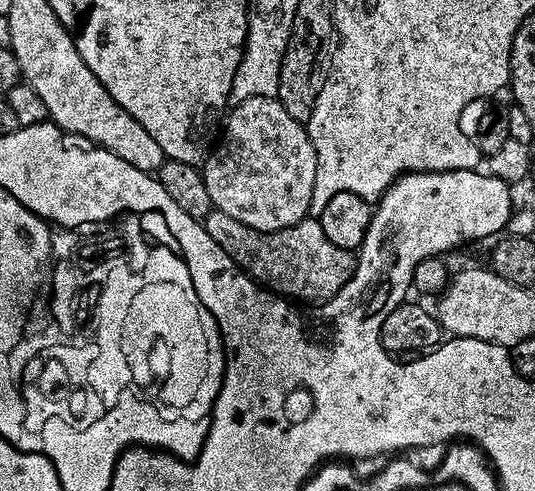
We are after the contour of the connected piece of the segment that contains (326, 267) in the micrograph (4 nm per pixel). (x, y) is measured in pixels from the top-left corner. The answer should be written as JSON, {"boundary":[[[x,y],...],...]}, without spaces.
{"boundary":[[[212,210],[205,219],[207,232],[227,252],[231,253],[235,263],[244,269],[248,276],[254,278],[258,283],[266,286],[272,292],[278,292],[280,296],[296,298],[300,296],[303,300],[330,301],[331,297],[344,288],[347,279],[355,272],[356,257],[352,249],[342,248],[337,242],[331,242],[325,230],[319,224],[318,219],[306,218],[297,221],[295,225],[288,228],[277,229],[275,232],[258,232],[237,218],[218,210]]]}

